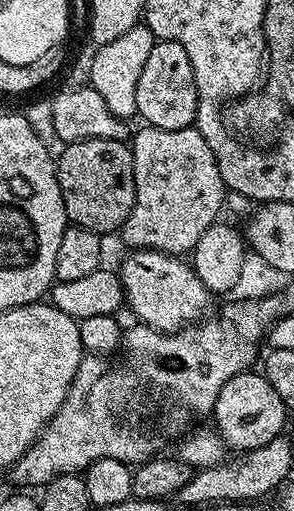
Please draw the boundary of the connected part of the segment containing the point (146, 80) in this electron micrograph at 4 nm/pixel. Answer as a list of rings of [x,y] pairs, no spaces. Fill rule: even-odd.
[[[156,40],[153,51],[141,69],[141,78],[137,81],[137,113],[144,116],[152,128],[161,130],[181,130],[195,124],[195,115],[199,105],[197,82],[193,78],[193,66],[189,54],[177,42]]]

